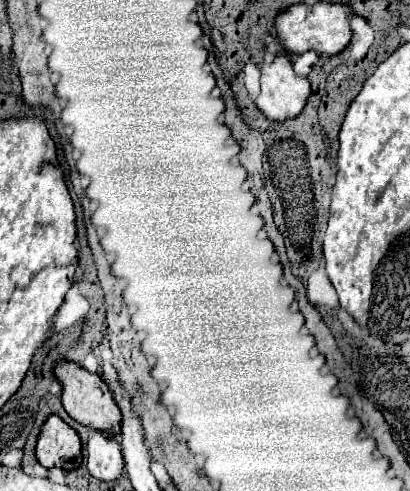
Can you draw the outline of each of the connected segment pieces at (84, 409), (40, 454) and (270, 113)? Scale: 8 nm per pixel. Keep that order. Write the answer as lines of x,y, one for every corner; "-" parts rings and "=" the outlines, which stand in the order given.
60,361
58,367
56,367
56,379
64,387
62,405
72,419
76,419
78,423
88,425
96,431
104,431
108,435
118,435
120,433
120,409
114,403
114,399
110,397
110,391
106,387
106,383
96,373
88,373
84,367
78,367
76,363
=
50,415
40,431
36,457
44,467
60,467
66,471
78,469
82,463
82,443
78,433
60,417
=
278,55
274,63
260,65
262,91
256,97
258,109
272,121
284,121
296,117
310,95
310,83
306,77
294,73
286,55

